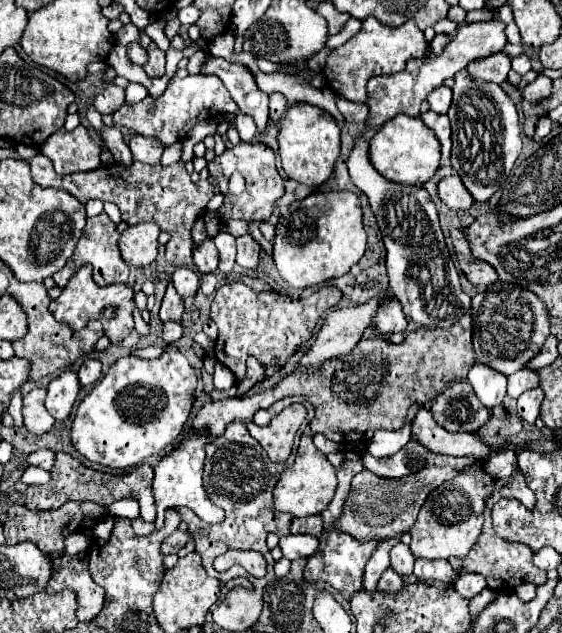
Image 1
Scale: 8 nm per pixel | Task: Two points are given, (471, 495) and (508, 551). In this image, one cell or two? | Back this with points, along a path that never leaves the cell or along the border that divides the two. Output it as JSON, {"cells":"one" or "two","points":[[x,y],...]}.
{"cells":"two","points":[[463,558],[471,551],[471,548],[477,543],[477,538],[481,535],[485,510]]}

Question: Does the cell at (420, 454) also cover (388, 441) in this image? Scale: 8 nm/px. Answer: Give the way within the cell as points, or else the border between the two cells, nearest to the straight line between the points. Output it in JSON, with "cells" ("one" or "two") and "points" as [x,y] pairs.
{"cells":"two","points":[[365,447],[371,456],[386,458],[395,455],[396,451],[401,450],[412,439]]}

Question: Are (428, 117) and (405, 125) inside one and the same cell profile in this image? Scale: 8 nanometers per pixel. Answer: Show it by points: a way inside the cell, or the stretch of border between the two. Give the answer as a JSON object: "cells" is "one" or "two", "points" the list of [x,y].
{"cells":"two","points":[[420,117],[420,119],[423,121],[423,124],[425,124],[427,128],[430,128],[435,133],[437,140],[440,142],[441,166]]}

